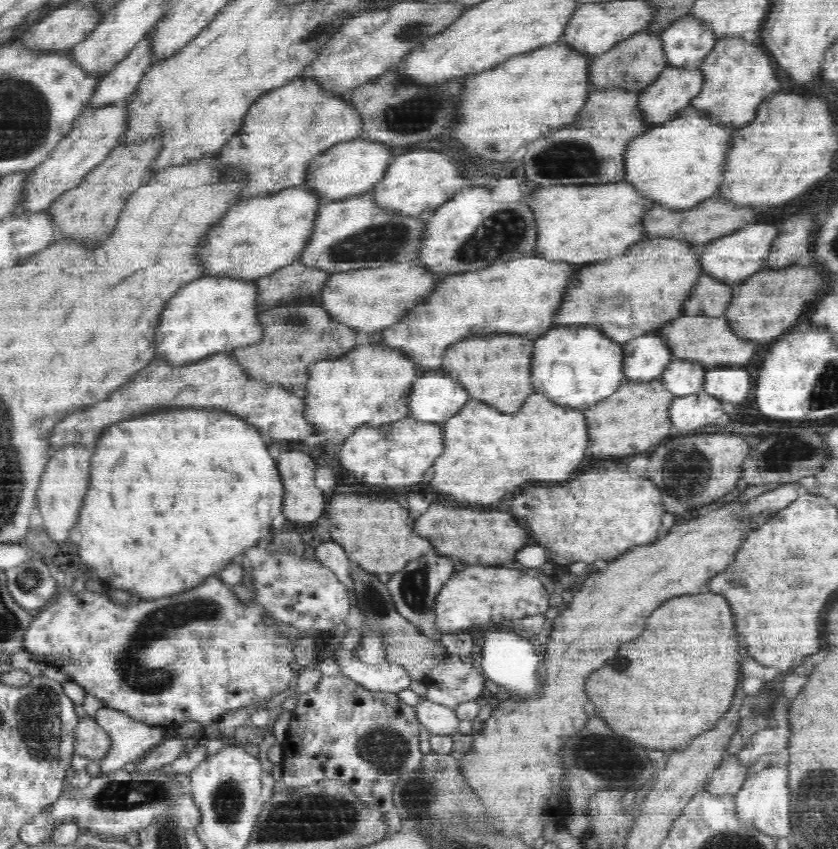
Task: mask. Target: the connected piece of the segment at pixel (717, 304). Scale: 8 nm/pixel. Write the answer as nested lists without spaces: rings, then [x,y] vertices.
[[[700,274],[690,296],[682,302],[682,314],[706,315],[709,317],[722,317],[728,309],[731,287],[722,281]]]

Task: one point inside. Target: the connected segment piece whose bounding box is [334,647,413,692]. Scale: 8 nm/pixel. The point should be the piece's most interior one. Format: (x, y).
(383, 676)

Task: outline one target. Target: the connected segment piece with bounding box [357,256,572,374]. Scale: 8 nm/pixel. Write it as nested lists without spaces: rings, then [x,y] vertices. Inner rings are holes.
[[[522,256],[478,268],[476,272],[472,270],[453,275],[434,275],[434,284],[430,286],[426,296],[416,300],[412,309],[406,310],[398,322],[376,332],[357,332],[366,335],[366,345],[378,345],[404,355],[408,361],[416,364],[418,374],[422,373],[420,370],[424,370],[424,373],[438,371],[444,362],[446,348],[462,338],[504,334],[528,336],[533,341],[552,328],[552,312],[558,307],[560,294],[570,276],[570,268],[572,266],[568,264],[554,264],[536,256]]]

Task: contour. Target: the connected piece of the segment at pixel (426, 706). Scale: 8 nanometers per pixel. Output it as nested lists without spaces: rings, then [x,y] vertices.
[[[424,701],[416,707],[416,712],[431,735],[453,735],[458,731],[460,719],[455,707]]]

